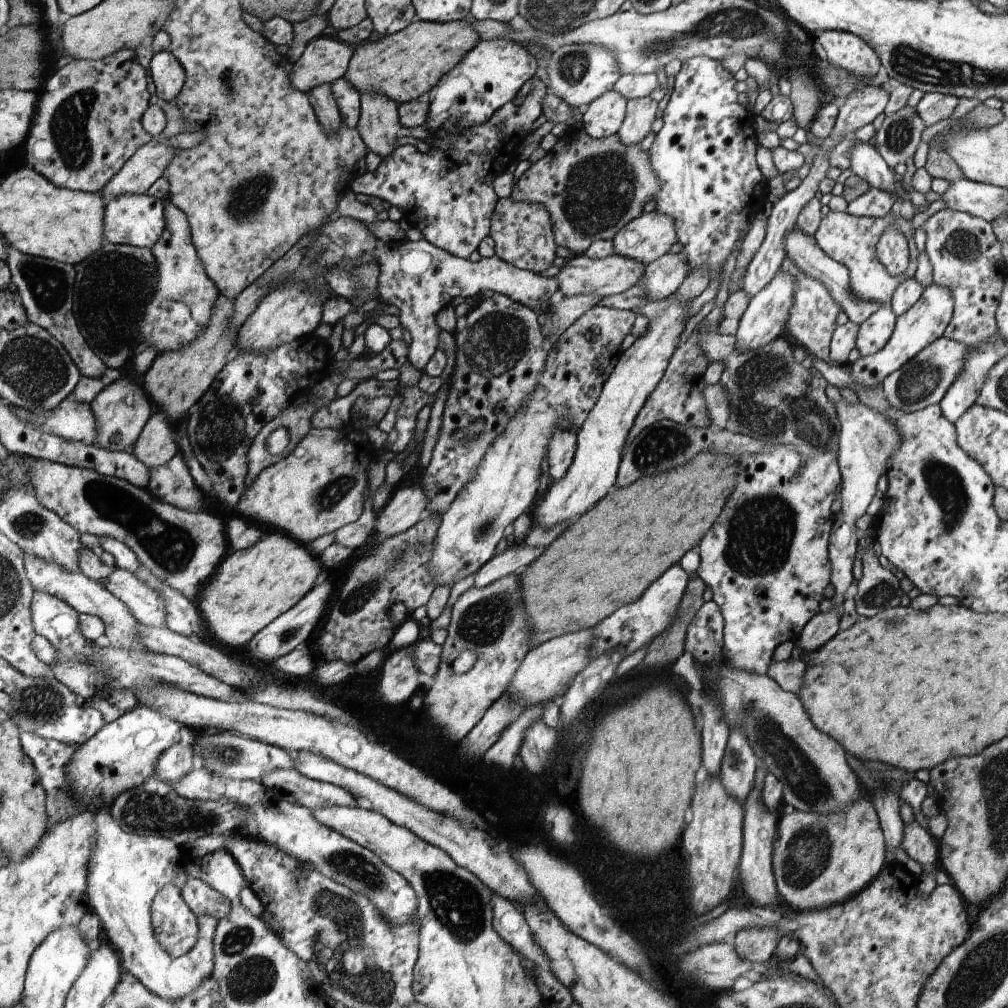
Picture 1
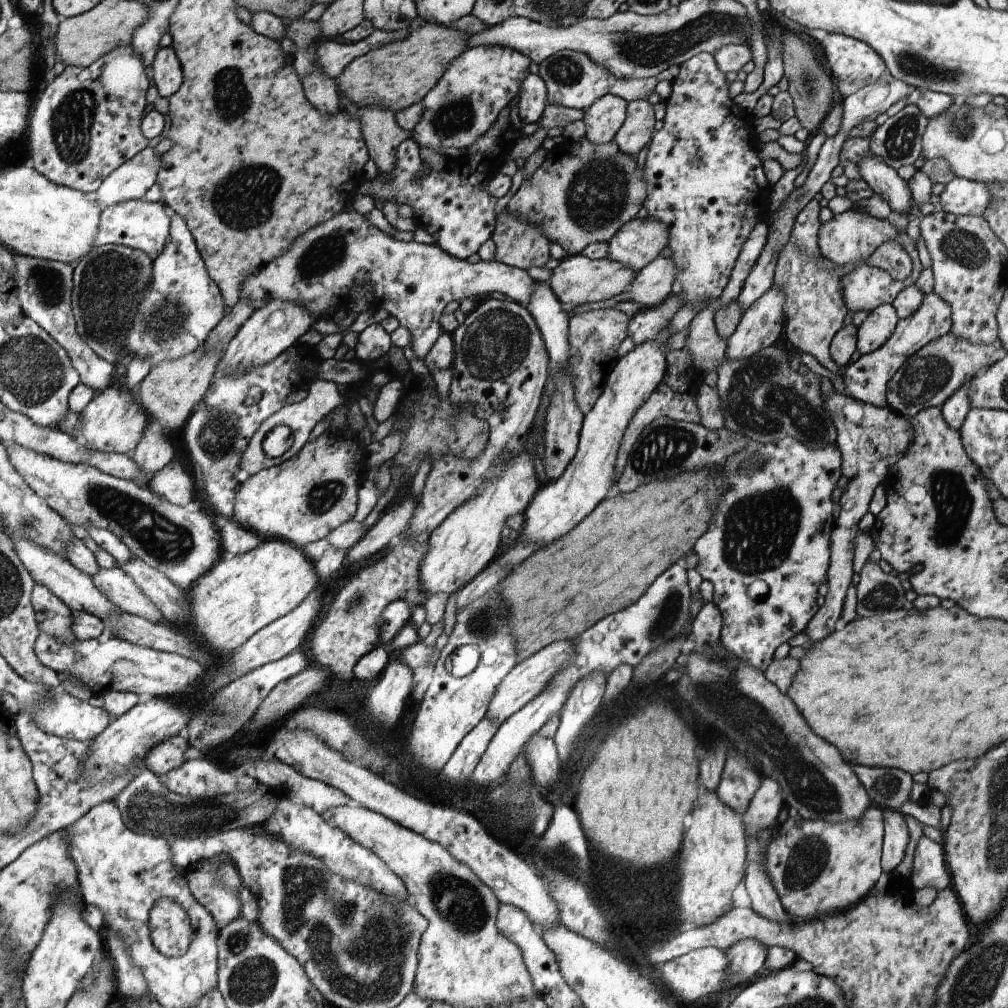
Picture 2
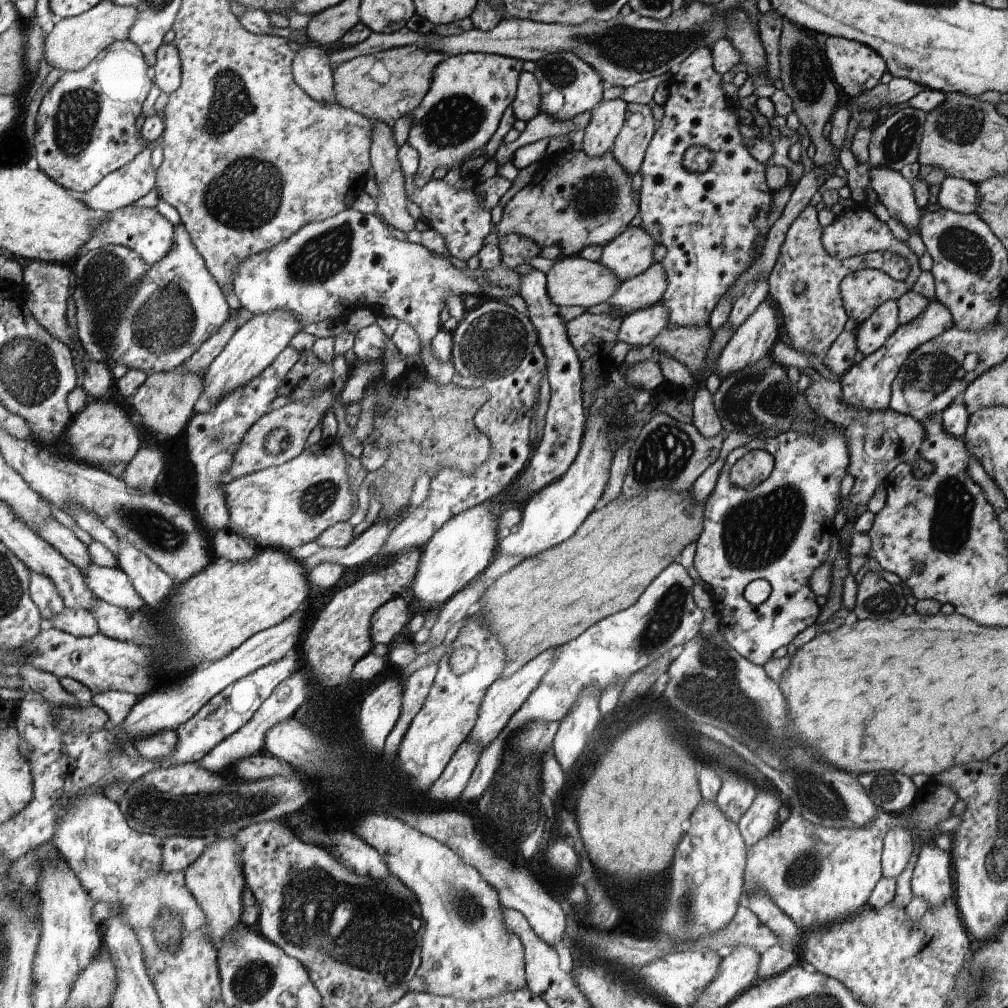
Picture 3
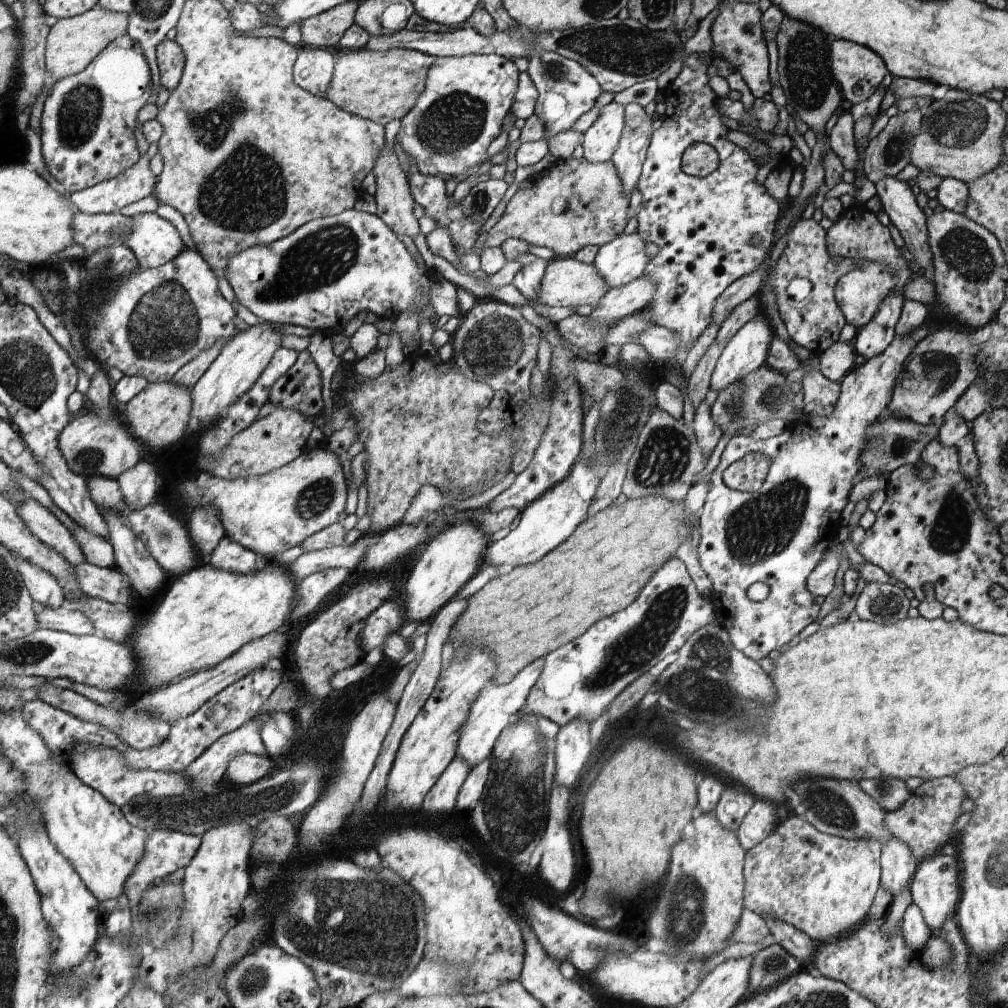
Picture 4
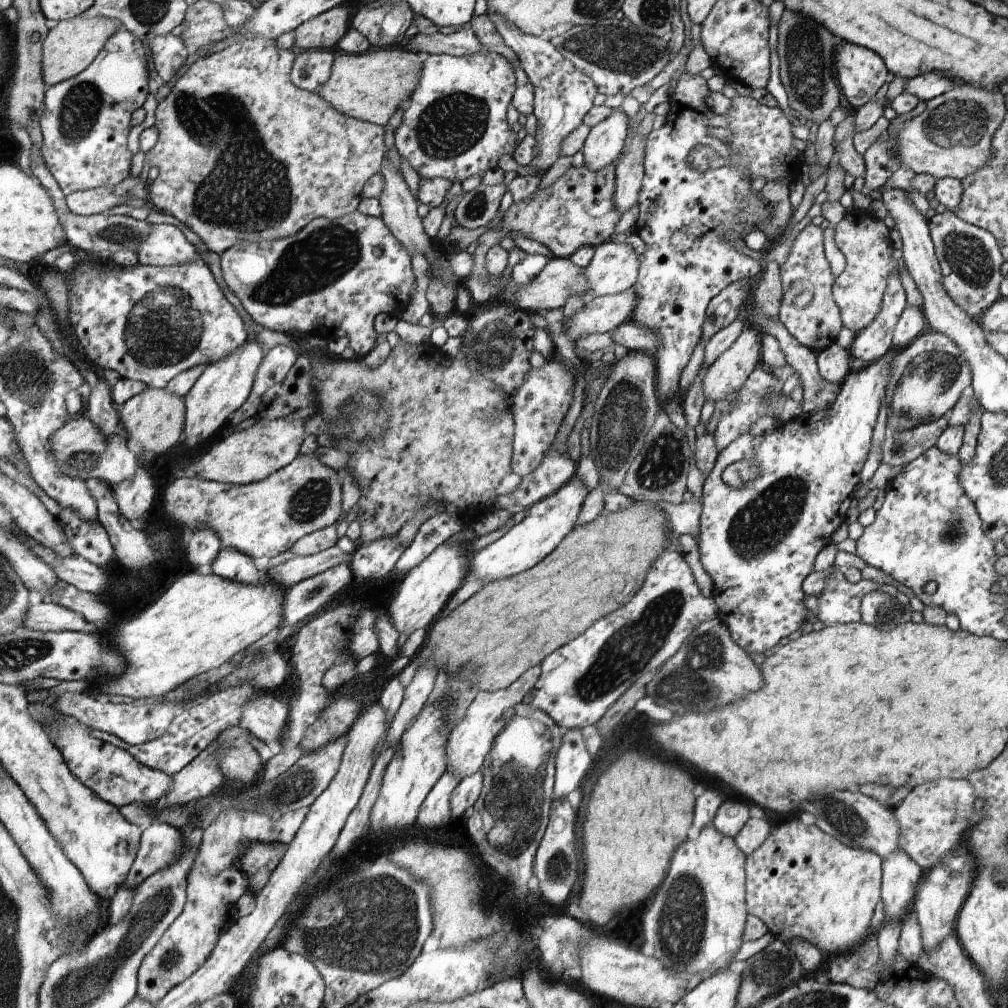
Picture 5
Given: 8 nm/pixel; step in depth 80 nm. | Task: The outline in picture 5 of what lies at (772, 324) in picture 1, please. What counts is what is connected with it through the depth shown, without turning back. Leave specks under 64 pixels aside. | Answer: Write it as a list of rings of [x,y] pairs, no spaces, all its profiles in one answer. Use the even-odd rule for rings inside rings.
[[[747,324],[740,336],[709,366],[703,380],[705,397],[714,402],[740,390],[749,374],[759,368],[762,332]]]

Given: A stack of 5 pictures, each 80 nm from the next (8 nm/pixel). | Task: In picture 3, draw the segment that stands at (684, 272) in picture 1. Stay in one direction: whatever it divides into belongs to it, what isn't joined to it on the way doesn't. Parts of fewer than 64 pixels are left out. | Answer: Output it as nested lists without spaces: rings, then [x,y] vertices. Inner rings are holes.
[[[655,261],[644,272],[622,282],[608,303],[616,308],[617,312],[613,314],[624,317],[654,306],[663,298],[667,284],[667,274],[662,263]]]

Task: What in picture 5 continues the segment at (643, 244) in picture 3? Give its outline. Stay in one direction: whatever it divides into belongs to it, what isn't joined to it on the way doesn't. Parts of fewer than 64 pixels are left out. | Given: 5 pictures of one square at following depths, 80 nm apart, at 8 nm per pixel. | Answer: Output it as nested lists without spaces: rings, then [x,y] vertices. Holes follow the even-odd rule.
[[[613,239],[595,247],[591,263],[585,268],[590,299],[624,292],[634,286],[641,265],[634,248]]]

